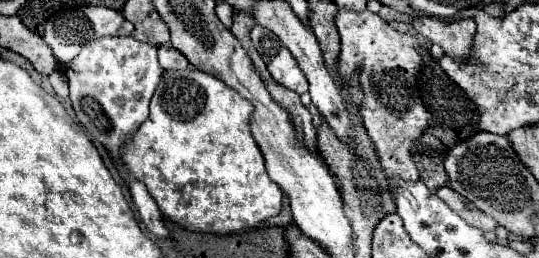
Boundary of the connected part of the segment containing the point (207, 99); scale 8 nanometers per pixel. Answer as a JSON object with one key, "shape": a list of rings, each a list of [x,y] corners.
{"shape":[[[197,68],[181,72],[167,70],[151,98],[149,118],[141,124],[133,142],[121,150],[123,162],[129,172],[147,186],[159,210],[187,230],[231,234],[257,228],[261,222],[281,212],[283,190],[267,176],[265,158],[251,134],[251,116],[253,104],[245,102],[245,98],[225,86],[217,76]]]}

